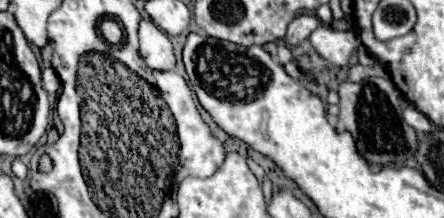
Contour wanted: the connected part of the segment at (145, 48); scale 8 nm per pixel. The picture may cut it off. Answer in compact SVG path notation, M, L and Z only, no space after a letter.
M150 18L140 20L138 28L140 38L140 54L152 70L172 70L174 68L174 52L168 34L162 32Z

